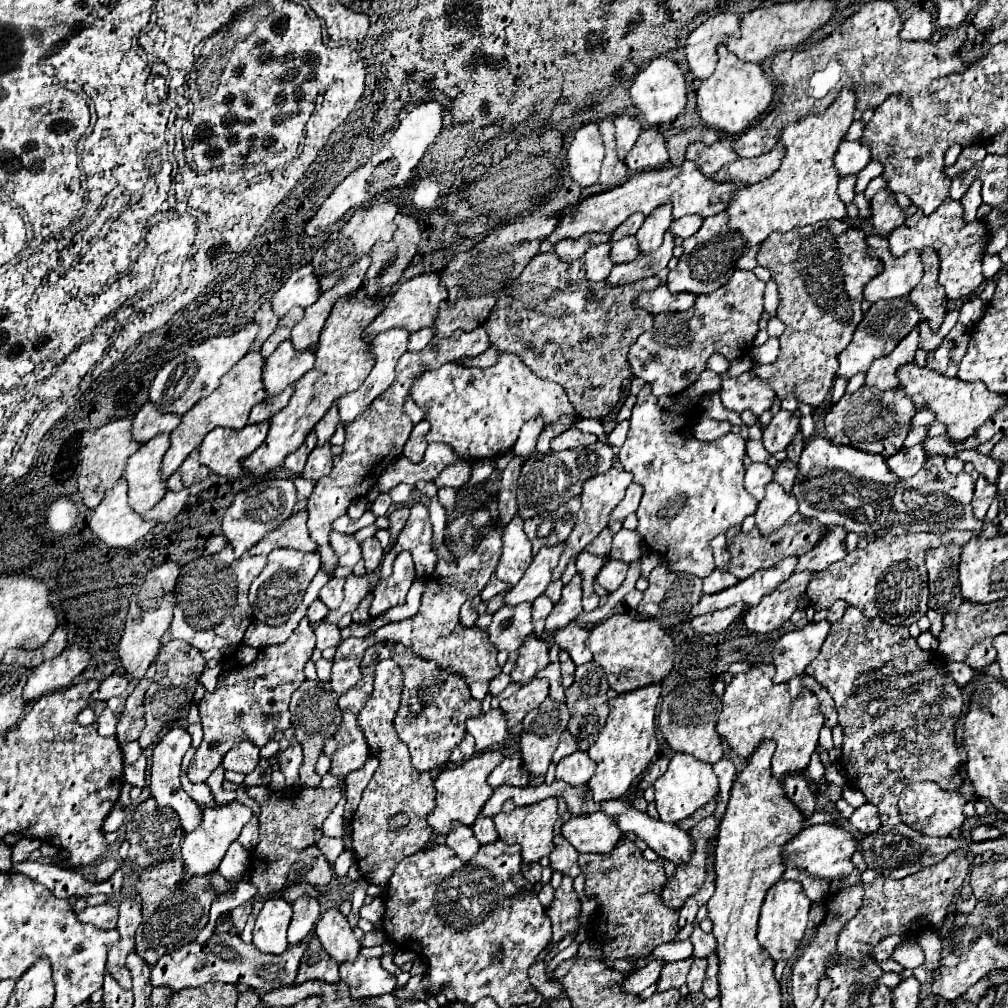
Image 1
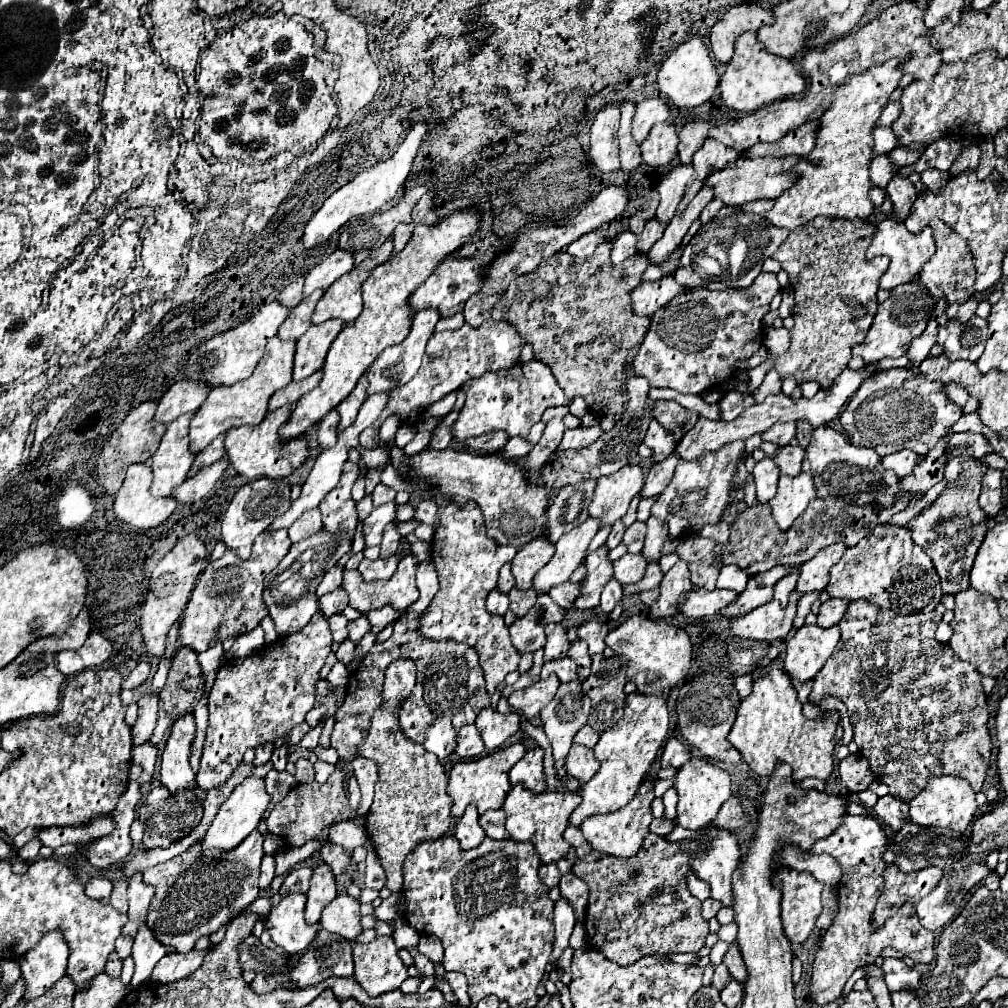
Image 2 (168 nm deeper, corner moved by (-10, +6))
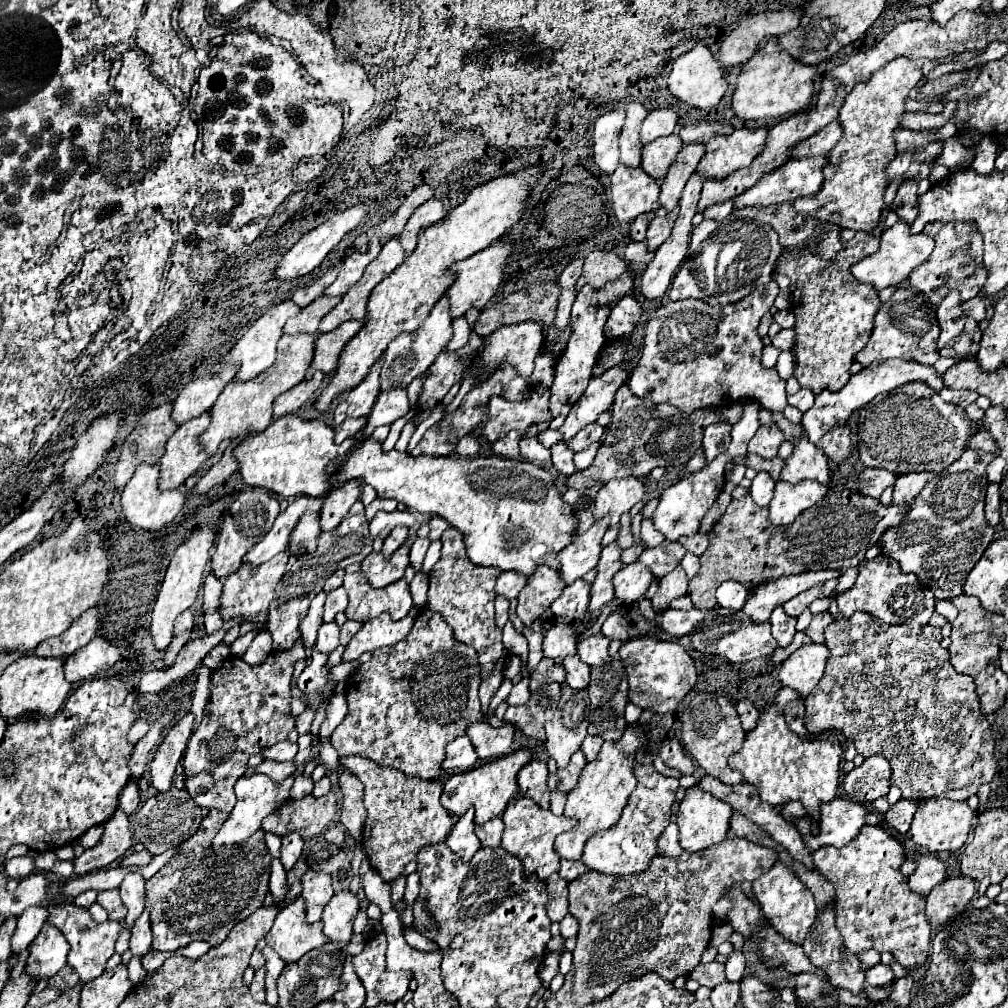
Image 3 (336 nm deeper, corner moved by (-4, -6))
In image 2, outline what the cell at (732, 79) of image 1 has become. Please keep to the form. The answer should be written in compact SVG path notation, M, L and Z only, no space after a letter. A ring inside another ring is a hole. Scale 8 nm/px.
M740 34L734 44L734 58L728 62L726 72L720 76L718 90L724 106L736 112L756 112L776 100L792 98L802 94L806 88L804 76L794 68L794 64L786 58L768 54L756 40L756 34Z

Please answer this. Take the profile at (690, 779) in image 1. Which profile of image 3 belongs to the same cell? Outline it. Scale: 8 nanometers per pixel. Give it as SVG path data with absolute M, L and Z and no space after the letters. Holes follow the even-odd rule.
M694 786L694 788L686 790L686 798L682 800L676 818L678 818L682 848L686 852L700 852L700 850L706 850L710 846L720 844L722 840L726 840L726 834L730 830L732 808L726 802L716 800L712 794L704 792L700 786Z

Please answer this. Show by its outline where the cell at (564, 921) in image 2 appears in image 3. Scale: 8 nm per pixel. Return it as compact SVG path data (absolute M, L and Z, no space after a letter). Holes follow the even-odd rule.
M546 954L544 962L540 966L540 980L542 980L544 988L548 988L550 980L558 974L558 960L560 960L560 954Z

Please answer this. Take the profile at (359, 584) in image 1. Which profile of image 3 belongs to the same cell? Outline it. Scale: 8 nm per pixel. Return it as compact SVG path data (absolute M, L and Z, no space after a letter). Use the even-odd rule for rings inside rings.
M410 544L400 546L400 550L396 550L390 558L386 558L382 572L378 572L378 574L366 574L368 582L374 588L384 588L384 586L388 586L388 584L404 578L404 570L410 564L408 554L410 554Z

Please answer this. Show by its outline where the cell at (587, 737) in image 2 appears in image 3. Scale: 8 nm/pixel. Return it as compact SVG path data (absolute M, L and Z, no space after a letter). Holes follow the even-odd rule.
M586 736L584 744L582 744L582 752L586 754L586 760L594 760L596 754L600 752L604 740L600 736Z

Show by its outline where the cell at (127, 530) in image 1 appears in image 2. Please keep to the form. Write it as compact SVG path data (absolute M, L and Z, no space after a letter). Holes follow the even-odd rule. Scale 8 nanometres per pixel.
M132 464L126 472L122 488L114 498L114 514L118 520L134 528L156 528L162 524L176 508L174 498L154 498L148 488L152 482L150 466Z

